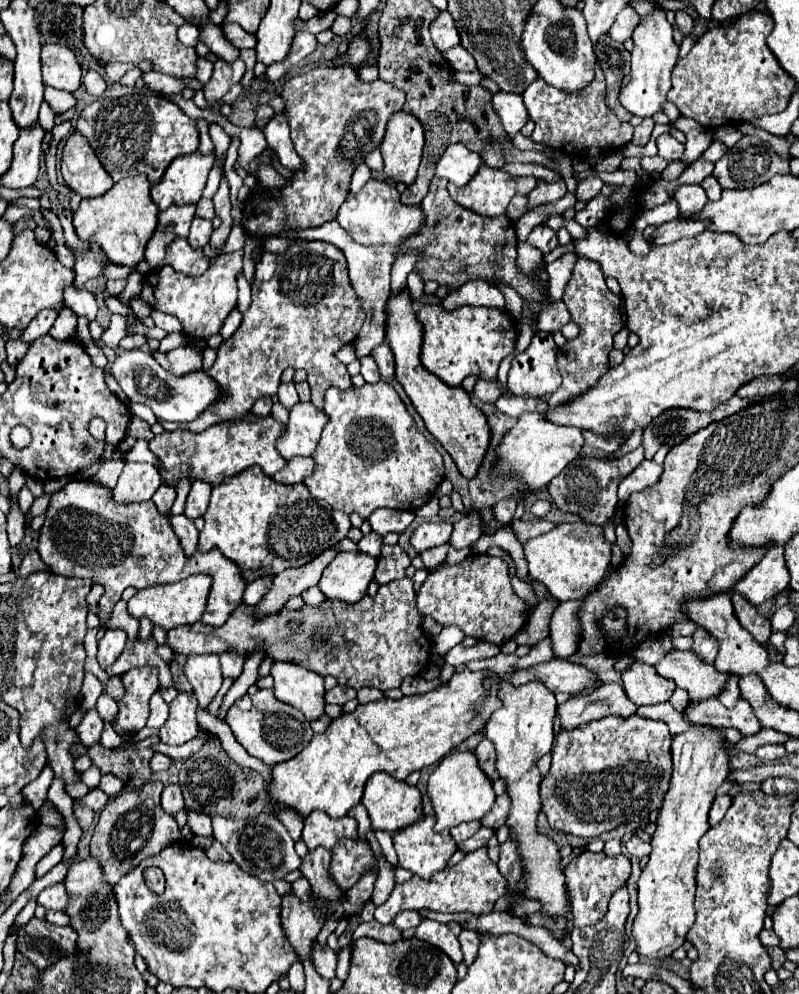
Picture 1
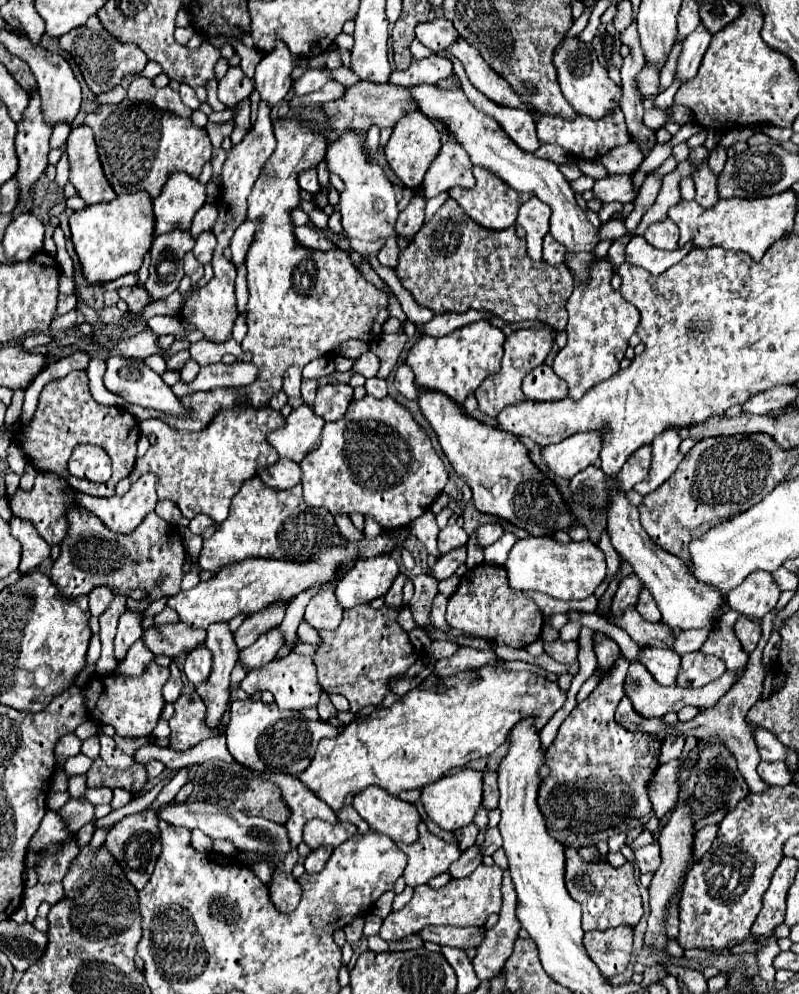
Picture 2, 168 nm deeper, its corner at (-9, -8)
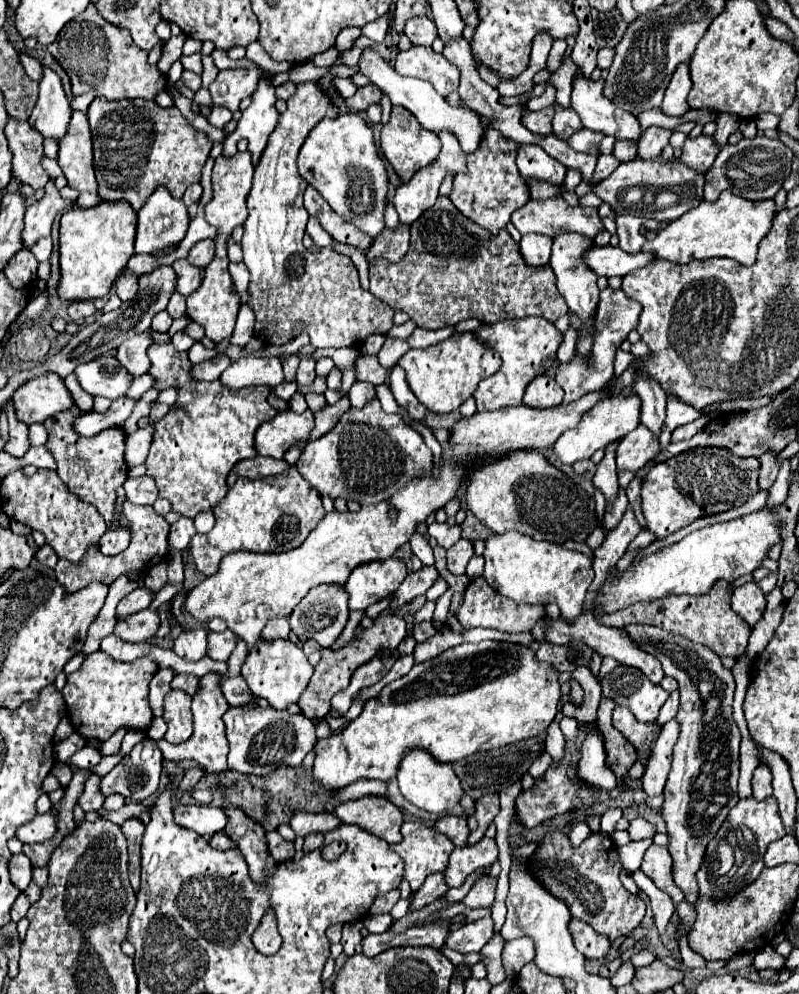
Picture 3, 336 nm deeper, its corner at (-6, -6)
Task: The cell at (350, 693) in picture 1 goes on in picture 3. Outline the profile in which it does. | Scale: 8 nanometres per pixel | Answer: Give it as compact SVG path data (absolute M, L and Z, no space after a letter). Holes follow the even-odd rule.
M387 609L375 619L375 625L369 627L363 637L359 641L351 641L347 647L341 647L340 649L331 649L331 647L321 647L319 653L321 653L321 661L317 663L317 667L314 668L313 677L307 685L307 689L303 691L301 699L299 699L299 707L303 711L305 717L309 719L321 719L325 717L329 711L331 711L331 697L345 689L349 685L349 679L351 679L351 673L362 665L363 663L375 657L381 651L381 649L397 649L397 645L405 639L407 635L407 623L405 619L397 619L395 615L387 613Z

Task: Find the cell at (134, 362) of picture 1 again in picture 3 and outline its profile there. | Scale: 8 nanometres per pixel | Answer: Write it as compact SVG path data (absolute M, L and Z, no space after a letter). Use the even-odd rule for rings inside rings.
M103 355L75 369L81 387L91 395L101 395L111 401L125 397L133 383L133 375L117 361L115 355Z

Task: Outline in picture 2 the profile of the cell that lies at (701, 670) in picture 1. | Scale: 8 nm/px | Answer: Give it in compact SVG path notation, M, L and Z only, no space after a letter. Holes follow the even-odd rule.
M640 645L638 661L652 673L652 677L660 685L674 685L676 675L680 671L680 655L678 653L674 653L670 649L654 647L654 645Z

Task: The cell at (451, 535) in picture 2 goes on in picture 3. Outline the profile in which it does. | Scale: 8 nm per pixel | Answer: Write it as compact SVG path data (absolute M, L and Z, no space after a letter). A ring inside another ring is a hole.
M433 523L429 525L429 535L437 541L437 545L441 545L443 549L451 549L459 539L461 539L461 527L455 525L455 527L449 527L447 523L439 525L439 523Z

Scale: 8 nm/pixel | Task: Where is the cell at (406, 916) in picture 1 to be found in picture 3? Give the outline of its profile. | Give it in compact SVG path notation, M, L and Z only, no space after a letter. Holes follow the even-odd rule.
M483 917L451 931L449 937L445 939L445 945L459 953L471 953L471 951L477 953L491 939L491 935L493 935L493 919Z

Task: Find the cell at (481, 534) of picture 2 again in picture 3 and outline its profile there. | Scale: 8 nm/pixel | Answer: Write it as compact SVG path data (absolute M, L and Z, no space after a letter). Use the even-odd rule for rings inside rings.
M461 539L457 545L453 545L453 547L447 551L447 569L449 569L453 575L465 573L465 567L467 567L467 563L471 561L473 555L475 555L475 551L473 551L473 541L471 541L471 539Z

